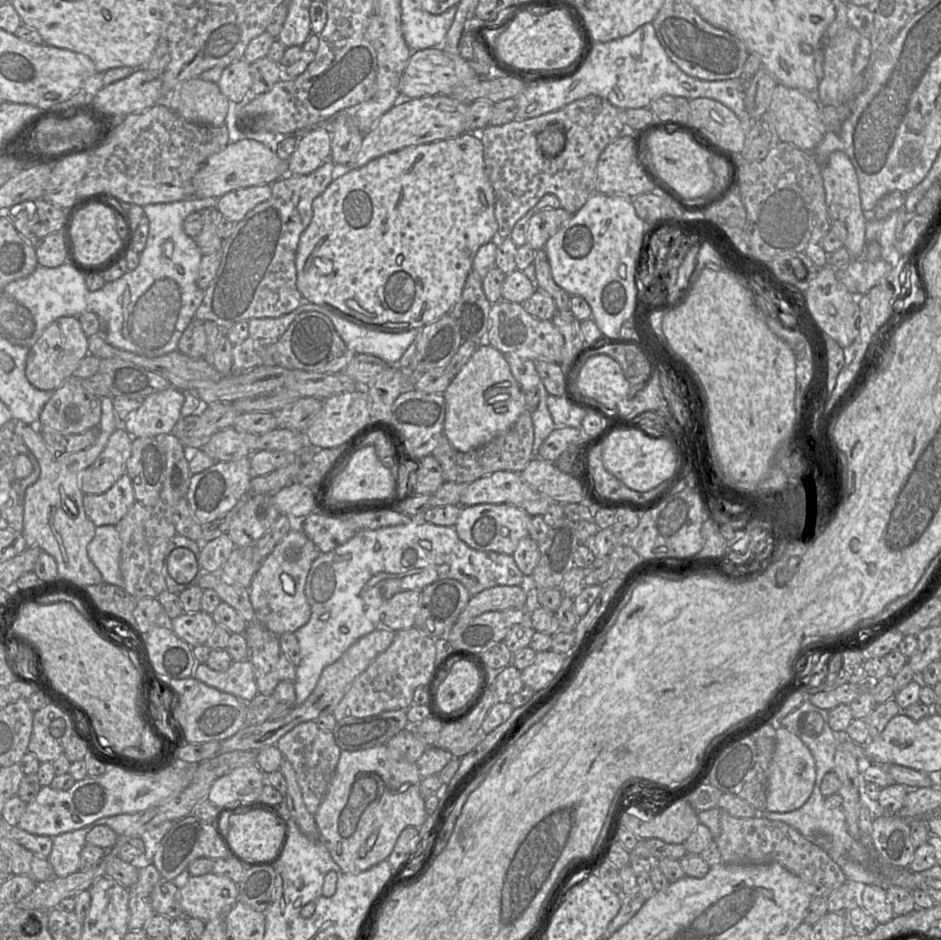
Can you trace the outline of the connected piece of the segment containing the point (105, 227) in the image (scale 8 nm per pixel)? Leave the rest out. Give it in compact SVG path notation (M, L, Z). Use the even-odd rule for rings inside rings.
M100 203L83 205L73 218L71 238L77 260L98 264L121 245L116 219L110 208Z

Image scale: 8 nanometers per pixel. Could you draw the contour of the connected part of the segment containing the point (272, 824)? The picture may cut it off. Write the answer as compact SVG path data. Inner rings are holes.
M251 810L230 817L228 842L238 855L248 860L272 858L282 834L282 826L264 811Z

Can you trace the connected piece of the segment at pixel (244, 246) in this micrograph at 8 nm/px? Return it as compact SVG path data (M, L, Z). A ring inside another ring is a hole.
M329 159L308 175L286 175L271 184L272 195L236 223L231 236L223 240L221 263L215 278L204 291L203 301L195 312L201 321L213 321L222 330L252 318L275 318L296 309L302 296L296 286L296 251L302 232L311 222L312 203L332 182L335 164Z

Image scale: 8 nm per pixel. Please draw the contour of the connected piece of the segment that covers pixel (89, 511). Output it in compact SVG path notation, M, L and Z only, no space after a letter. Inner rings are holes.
M126 473L105 493L84 494L83 498L85 513L96 527L116 526L135 502L134 489Z

